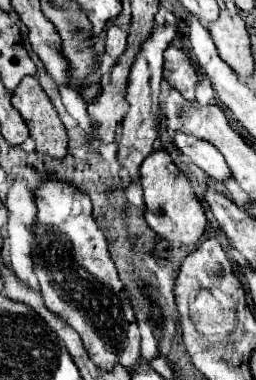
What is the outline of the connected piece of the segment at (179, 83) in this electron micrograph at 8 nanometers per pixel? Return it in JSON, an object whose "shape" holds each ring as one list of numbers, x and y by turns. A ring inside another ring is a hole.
{"shape":[[170,45,166,51,164,51,164,79,170,83,170,87,174,87,176,91,180,91,182,97,186,99,194,99,194,87,198,83,198,75,196,75,196,69,194,65,190,63,188,55]]}

